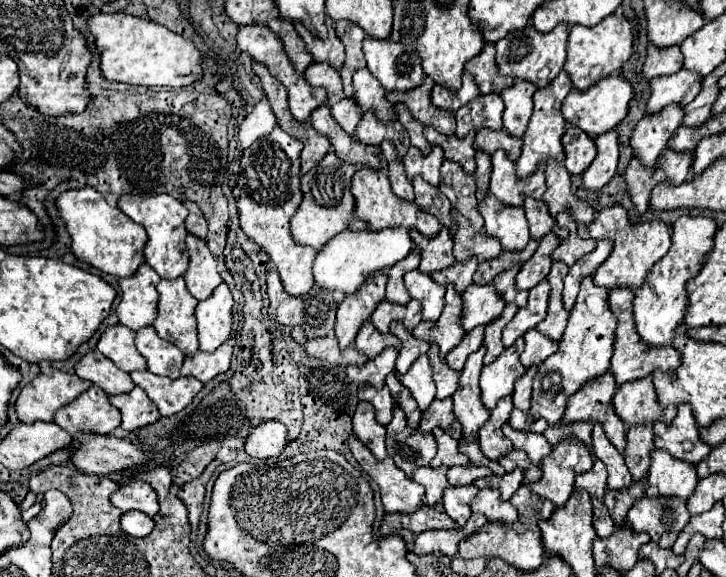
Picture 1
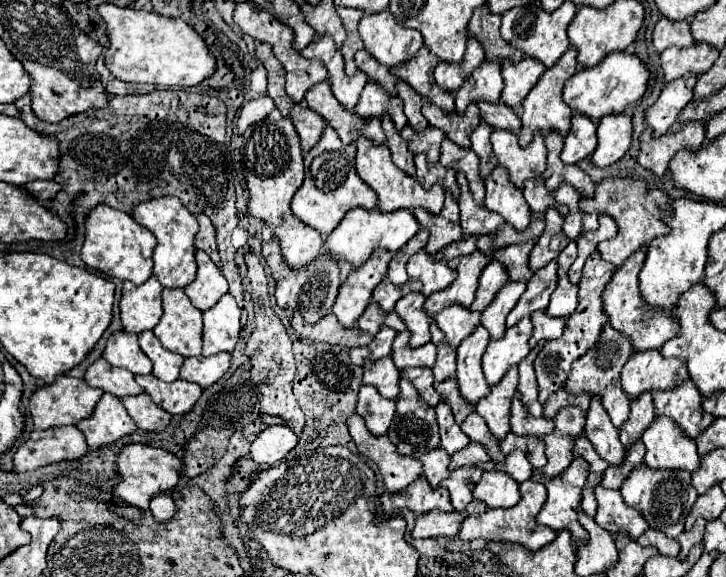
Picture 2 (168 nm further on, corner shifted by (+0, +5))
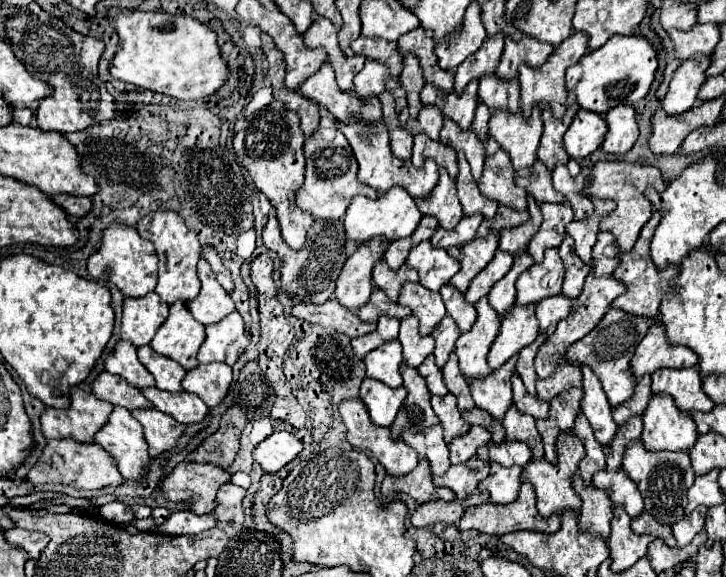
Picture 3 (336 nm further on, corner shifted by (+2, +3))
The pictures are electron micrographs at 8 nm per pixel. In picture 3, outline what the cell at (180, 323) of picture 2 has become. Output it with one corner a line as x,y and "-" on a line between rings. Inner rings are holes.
173,302
173,306
169,306
167,320
151,340
151,348
161,356
179,362
185,370
191,370
199,364
197,350
203,340
205,326
191,316
185,302

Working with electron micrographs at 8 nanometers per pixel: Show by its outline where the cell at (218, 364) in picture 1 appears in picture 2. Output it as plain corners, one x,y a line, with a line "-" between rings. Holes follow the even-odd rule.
215,354
215,356
197,356
191,360
185,360
181,366
181,378
187,382
195,382
201,388
209,388
215,384
231,366
231,354

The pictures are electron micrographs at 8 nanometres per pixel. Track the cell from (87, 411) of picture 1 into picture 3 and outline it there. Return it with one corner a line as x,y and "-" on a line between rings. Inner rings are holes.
113,406
109,422
95,434
95,442
117,462
123,478
137,480
147,464
147,442
143,438
143,426
131,416
129,410

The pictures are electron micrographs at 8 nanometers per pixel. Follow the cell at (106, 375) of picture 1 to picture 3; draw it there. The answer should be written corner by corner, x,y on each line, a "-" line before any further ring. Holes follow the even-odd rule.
105,370
93,380
91,390
97,398
101,398
105,402
111,402
115,406
123,406
127,410
151,408
151,402
141,394
139,388
129,386
129,382
121,380
115,374
109,374

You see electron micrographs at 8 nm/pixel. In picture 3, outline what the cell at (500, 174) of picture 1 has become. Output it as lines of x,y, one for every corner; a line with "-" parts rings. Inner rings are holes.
537,106
533,108
529,120
525,120
521,114
505,112
493,112
489,120
489,134
503,150
509,152
517,176
525,176
533,168
533,162
537,160
541,132
541,110

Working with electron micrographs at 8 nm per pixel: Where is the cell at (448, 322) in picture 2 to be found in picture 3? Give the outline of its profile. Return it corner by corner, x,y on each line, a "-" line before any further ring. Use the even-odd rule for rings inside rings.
443,286
441,288
441,296
443,296
443,302
447,306
447,316
451,316
459,328
461,334
469,332
469,328
473,326
477,314
475,314
475,306
467,304
463,294
459,290
455,290
453,286

